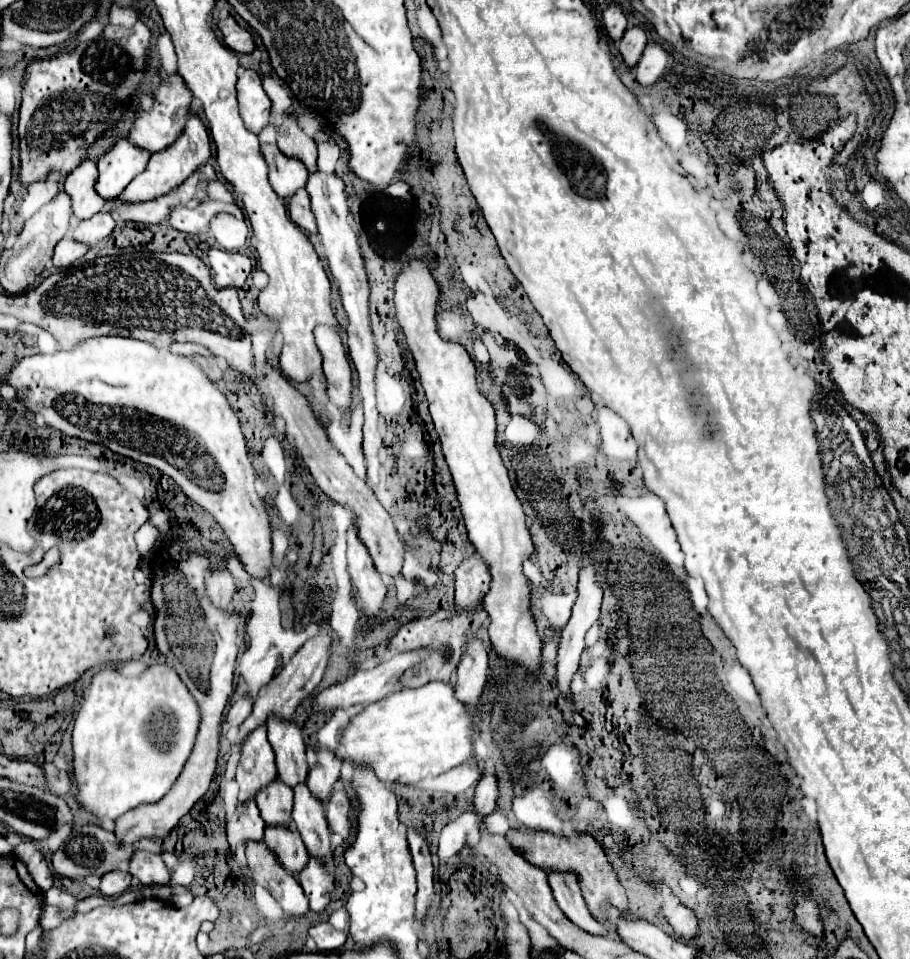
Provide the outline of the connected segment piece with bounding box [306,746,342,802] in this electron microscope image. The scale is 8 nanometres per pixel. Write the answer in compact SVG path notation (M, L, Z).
M316 746L314 748L316 756L318 756L318 764L308 772L308 778L306 778L306 784L308 788L324 798L324 802L328 800L328 794L332 794L332 788L334 788L334 782L340 778L340 766L342 766L342 760L334 754L334 750L330 748L322 748L322 746Z

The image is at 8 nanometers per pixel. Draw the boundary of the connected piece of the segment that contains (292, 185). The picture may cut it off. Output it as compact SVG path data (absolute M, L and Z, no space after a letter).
M264 144L262 154L270 166L270 184L280 198L290 200L296 194L296 190L306 186L308 170L304 170L300 162L284 158L284 154L280 154L276 144Z

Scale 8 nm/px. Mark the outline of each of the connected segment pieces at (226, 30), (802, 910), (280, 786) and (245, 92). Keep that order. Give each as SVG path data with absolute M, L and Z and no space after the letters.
M228 16L224 20L218 22L218 30L224 36L224 44L234 50L234 52L242 52L242 54L252 54L254 52L254 40L250 36L248 30L244 30L242 26L238 26L238 22Z
M798 898L800 904L796 906L796 920L812 934L822 936L822 922L818 916L816 902L812 898Z
M272 780L266 788L260 790L260 794L256 796L256 802L260 806L260 816L264 818L266 824L286 824L290 828L294 828L292 822L292 796L294 792L290 790L290 786L282 780Z
M240 68L236 88L238 88L242 120L248 126L248 130L258 134L266 126L270 114L270 98L262 88L262 80L254 70Z

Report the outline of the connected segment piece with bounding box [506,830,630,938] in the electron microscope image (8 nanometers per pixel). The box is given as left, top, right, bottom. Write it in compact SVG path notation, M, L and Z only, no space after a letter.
M510 830L506 834L506 838L512 842L512 846L518 852L524 852L524 856L530 858L532 864L536 864L544 870L572 870L572 872L576 872L580 888L582 888L582 896L588 904L588 910L590 910L592 918L606 928L610 938L620 938L618 930L616 930L616 924L610 920L610 916L604 912L604 908L606 906L618 908L620 916L628 918L630 912L626 910L626 892L620 886L615 870L606 860L606 854L602 850L602 846L594 838L582 834L582 836L578 836L578 840L570 840L570 838L564 838L564 836L554 836L554 834L538 832L538 830L532 830L528 836L522 834L520 830Z

